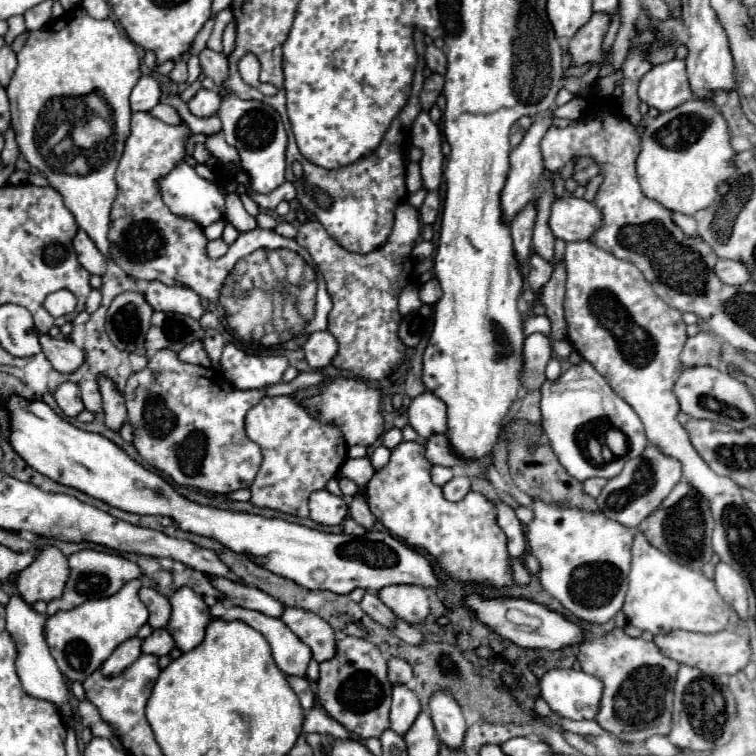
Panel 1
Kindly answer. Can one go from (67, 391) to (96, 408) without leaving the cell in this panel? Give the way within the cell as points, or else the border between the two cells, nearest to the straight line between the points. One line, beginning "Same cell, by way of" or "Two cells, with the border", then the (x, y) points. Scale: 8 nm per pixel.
Two cells, with the border (79, 383), (79, 387), (81, 390), (81, 399), (84, 403), (85, 409)

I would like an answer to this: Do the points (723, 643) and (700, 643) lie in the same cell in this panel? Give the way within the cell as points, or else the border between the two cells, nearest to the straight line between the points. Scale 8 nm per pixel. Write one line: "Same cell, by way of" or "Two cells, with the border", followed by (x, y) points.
Same cell, by way of (712, 642)

